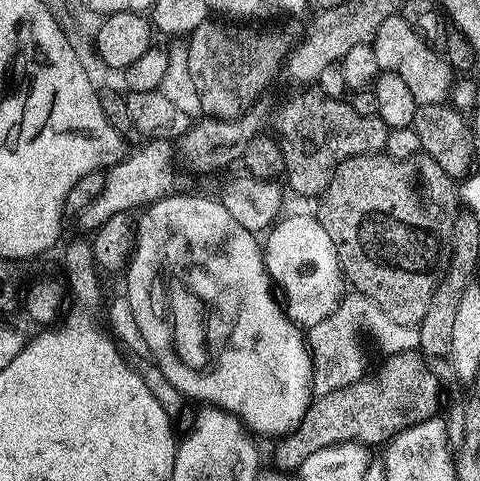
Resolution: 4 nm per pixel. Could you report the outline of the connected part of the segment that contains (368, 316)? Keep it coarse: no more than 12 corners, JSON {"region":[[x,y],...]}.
{"region":[[347,292],[309,326],[313,392],[365,377],[366,344],[382,355],[418,349],[416,325],[396,323]]}

